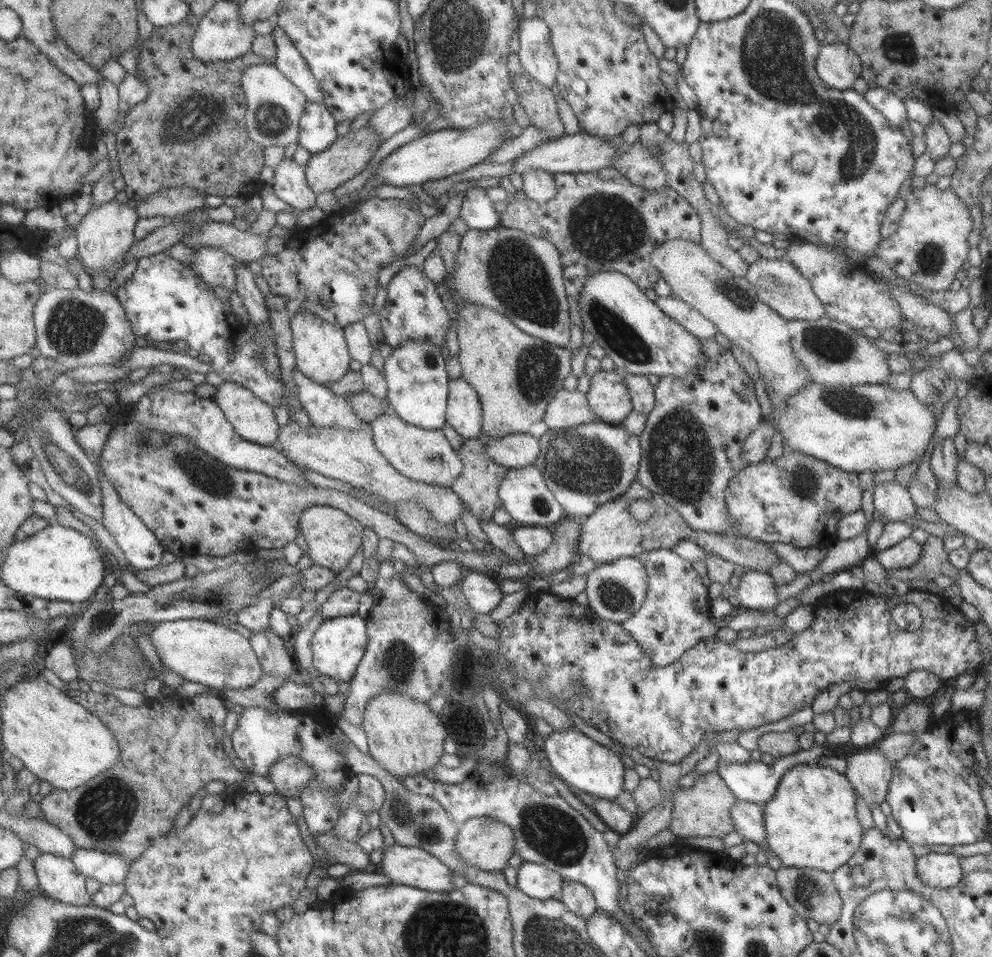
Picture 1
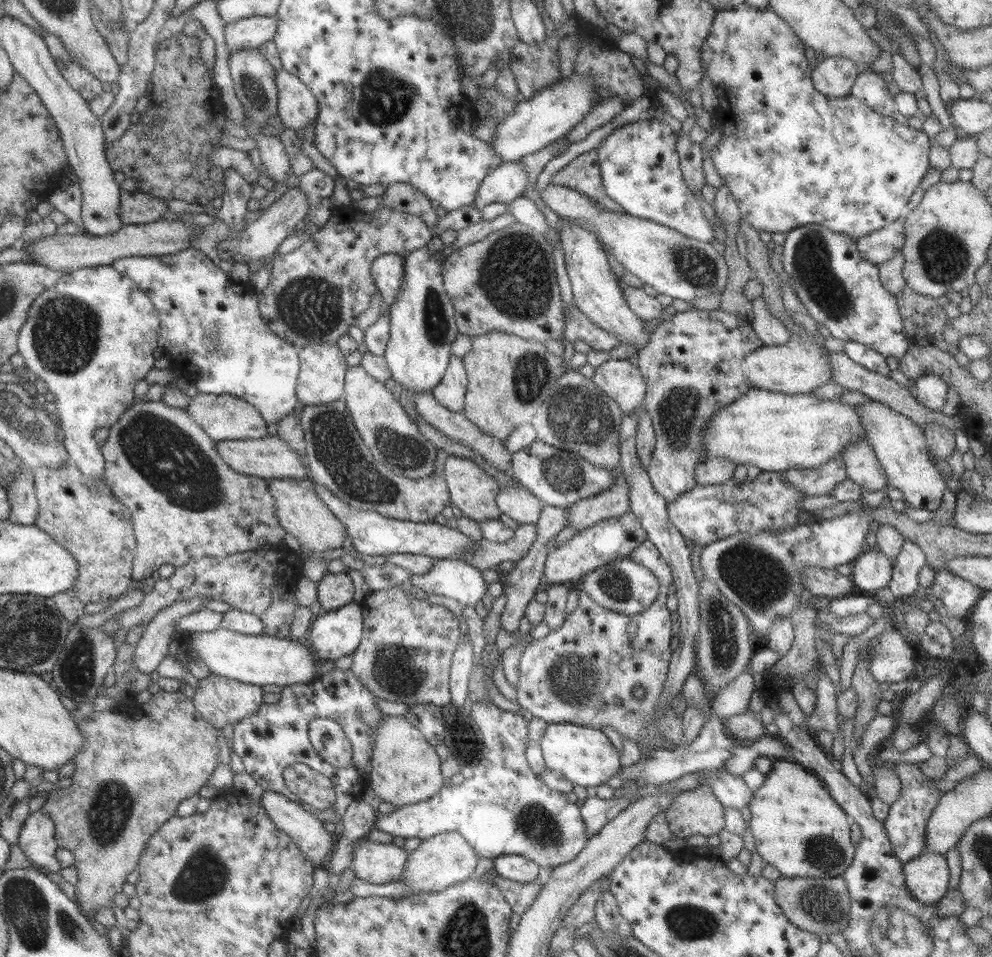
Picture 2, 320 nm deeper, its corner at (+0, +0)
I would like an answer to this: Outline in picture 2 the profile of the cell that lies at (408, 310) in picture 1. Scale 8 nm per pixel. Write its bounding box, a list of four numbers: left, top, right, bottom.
[370,254,404,305]

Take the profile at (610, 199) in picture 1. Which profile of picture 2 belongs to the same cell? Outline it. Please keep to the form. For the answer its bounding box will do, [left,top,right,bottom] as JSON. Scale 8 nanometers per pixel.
[550,149,624,213]

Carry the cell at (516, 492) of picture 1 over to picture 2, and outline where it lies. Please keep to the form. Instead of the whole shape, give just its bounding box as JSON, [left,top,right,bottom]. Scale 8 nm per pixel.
[495,480,546,524]

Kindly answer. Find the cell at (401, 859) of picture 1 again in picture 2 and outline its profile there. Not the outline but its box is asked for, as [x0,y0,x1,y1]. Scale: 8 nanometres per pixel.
[350,839,408,884]

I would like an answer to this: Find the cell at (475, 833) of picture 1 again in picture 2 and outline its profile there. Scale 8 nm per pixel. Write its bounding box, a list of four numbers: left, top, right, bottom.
[398,832,478,893]

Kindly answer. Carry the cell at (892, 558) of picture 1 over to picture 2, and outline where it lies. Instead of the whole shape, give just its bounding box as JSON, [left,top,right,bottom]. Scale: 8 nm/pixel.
[849,551,896,593]

